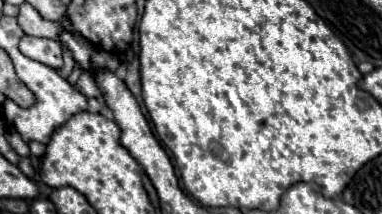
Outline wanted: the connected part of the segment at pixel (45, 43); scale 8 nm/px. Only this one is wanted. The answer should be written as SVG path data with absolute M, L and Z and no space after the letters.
M25 35L19 43L19 49L23 55L27 55L33 61L39 61L43 65L49 65L53 69L63 67L63 57L61 57L61 45L51 39L37 39Z

